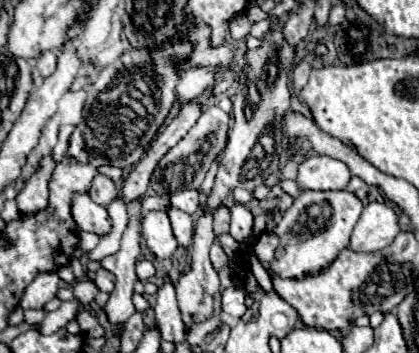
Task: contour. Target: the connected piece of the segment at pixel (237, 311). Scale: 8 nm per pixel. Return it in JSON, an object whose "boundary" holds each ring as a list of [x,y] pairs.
{"boundary":[[[236,286],[227,288],[222,293],[222,309],[223,323],[233,328],[247,310],[244,292]]]}

